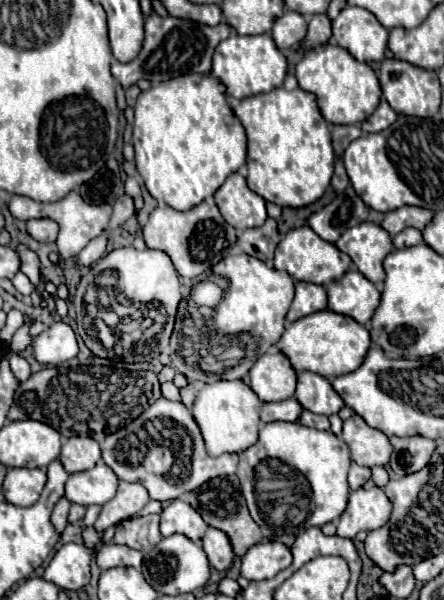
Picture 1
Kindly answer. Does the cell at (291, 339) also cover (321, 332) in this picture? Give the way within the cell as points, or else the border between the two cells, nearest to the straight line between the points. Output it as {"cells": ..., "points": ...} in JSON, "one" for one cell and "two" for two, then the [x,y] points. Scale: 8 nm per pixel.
{"cells":"one","points":[[305,341]]}

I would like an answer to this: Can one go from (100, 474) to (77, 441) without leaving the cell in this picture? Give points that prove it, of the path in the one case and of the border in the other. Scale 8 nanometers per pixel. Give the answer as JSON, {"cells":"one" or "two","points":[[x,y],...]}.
{"cells":"two","points":[[69,475],[75,474],[76,472],[85,472],[86,470],[91,470],[94,466],[96,466],[96,464],[99,461],[102,460]]}

